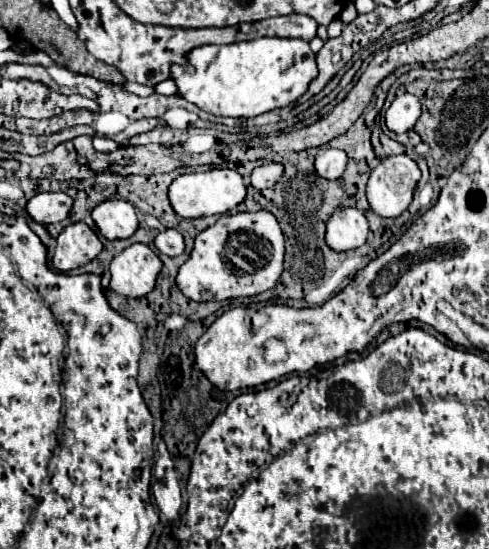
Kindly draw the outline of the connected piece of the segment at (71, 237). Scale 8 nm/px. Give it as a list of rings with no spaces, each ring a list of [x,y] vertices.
[[[71,223],[57,237],[53,267],[67,273],[93,261],[101,249],[103,245],[95,231],[91,231],[85,223]]]

